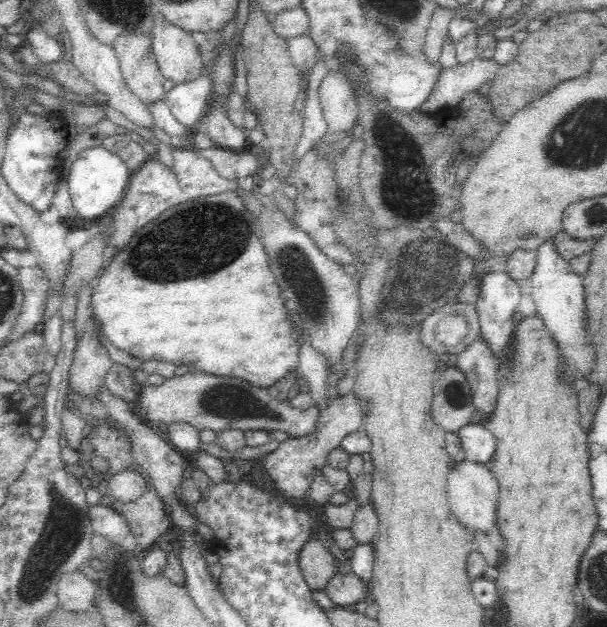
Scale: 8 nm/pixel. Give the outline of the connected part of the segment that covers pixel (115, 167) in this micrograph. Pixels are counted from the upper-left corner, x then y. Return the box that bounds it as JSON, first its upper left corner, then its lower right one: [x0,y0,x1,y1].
[67,145,131,220]

